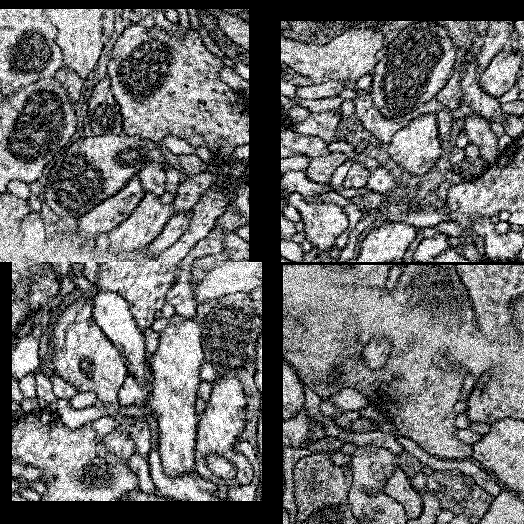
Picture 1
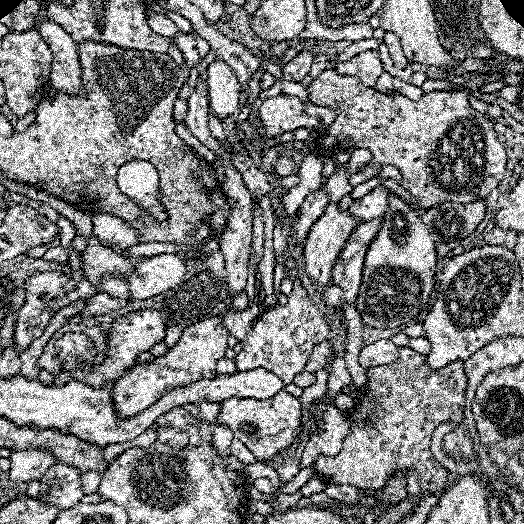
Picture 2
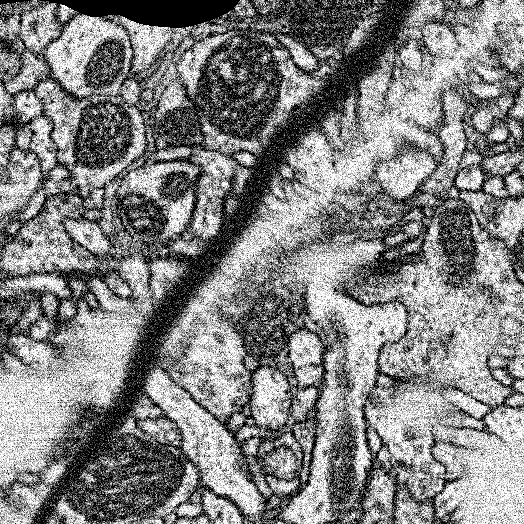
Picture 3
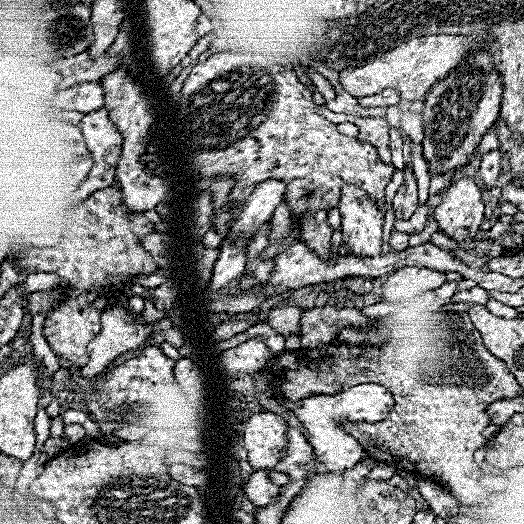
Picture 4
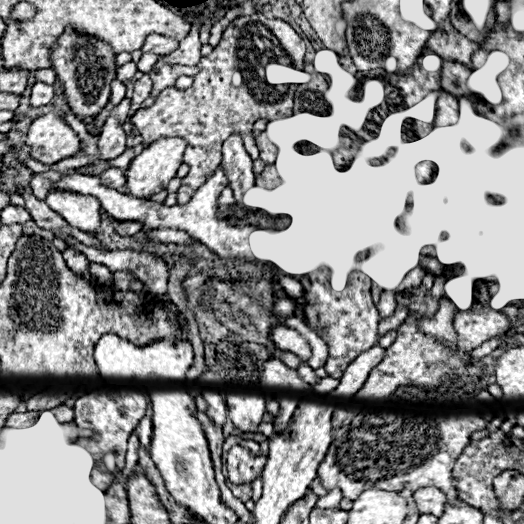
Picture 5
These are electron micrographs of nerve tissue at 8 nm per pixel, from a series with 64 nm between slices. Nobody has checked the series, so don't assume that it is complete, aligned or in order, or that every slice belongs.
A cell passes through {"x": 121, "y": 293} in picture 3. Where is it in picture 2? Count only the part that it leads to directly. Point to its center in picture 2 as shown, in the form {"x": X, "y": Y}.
{"x": 339, "y": 378}

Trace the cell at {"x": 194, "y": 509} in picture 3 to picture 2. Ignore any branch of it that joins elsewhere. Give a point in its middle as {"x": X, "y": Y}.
{"x": 90, "y": 481}

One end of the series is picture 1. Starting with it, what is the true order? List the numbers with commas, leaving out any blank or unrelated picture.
1, 2, 4, 5, 3

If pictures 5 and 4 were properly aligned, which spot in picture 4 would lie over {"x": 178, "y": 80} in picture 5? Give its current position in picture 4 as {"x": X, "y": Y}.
{"x": 356, "y": 128}

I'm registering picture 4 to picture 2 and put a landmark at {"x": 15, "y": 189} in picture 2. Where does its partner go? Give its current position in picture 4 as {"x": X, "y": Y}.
{"x": 429, "y": 498}

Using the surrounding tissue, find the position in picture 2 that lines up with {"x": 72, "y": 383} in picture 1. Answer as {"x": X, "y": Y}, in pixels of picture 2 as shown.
{"x": 244, "y": 446}

